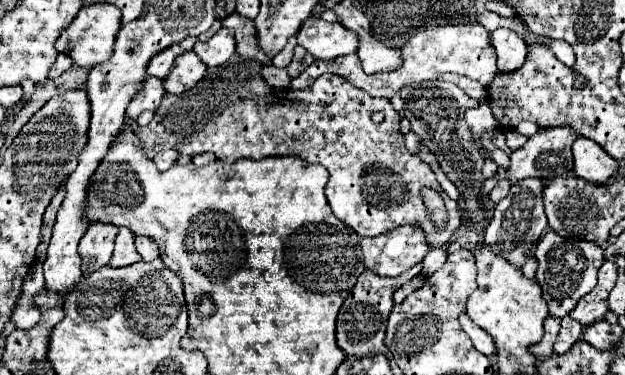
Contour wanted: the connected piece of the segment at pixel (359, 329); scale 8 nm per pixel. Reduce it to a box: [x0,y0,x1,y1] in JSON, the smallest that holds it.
[336,264,422,358]

